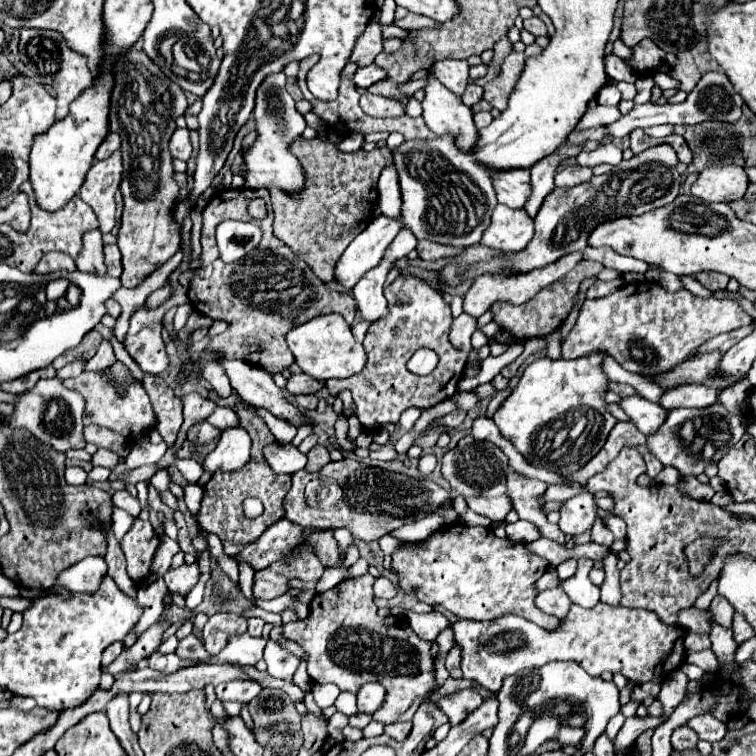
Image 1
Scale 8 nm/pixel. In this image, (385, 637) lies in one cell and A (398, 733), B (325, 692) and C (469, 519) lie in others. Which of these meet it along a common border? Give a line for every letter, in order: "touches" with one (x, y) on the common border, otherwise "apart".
A: touches (393, 722)
B: touches (329, 682)
C: apart

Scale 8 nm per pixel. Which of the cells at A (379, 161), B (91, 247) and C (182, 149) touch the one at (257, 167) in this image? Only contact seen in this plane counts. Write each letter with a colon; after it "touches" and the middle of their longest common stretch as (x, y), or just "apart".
A: touches (303, 170)
B: apart
C: apart

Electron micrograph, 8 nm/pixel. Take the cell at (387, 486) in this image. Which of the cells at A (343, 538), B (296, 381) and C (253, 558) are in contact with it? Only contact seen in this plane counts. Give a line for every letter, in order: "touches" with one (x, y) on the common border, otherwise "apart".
A: touches (345, 528)
B: apart
C: touches (296, 523)

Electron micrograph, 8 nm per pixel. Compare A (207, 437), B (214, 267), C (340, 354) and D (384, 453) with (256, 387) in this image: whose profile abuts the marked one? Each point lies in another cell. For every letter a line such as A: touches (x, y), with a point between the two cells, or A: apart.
A: apart
B: touches (242, 360)
C: apart
D: apart

